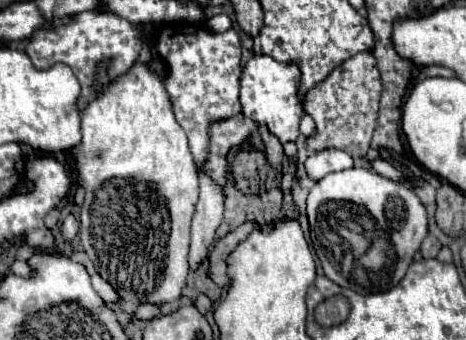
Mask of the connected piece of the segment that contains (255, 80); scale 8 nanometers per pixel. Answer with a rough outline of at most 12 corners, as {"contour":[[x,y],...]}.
{"contour":[[254,55],[240,81],[242,113],[282,143],[304,113],[298,73]]}

